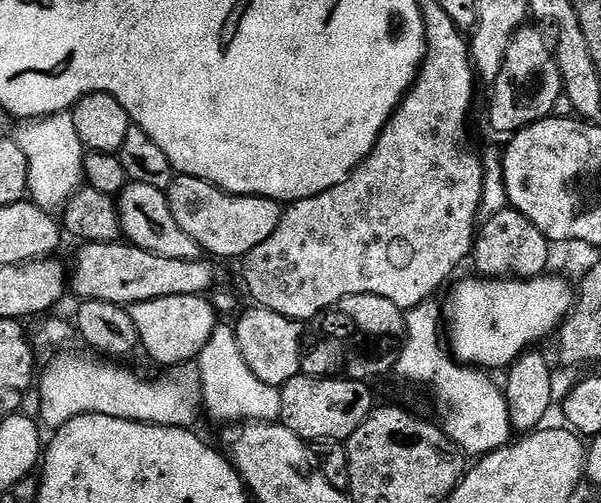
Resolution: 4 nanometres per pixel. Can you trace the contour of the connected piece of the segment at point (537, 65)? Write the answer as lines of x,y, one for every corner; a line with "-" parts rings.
526,24
513,35
505,53
505,63
499,72
499,76
492,82
491,90
493,90
493,99
489,102
489,126
497,134
512,136
518,130
522,130
523,127
550,117
556,111
557,103
563,98
561,73
553,58
550,39
536,25

